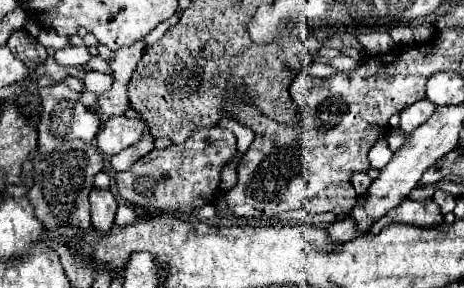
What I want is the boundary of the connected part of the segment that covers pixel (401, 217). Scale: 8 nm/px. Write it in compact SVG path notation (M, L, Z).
M404 200L396 210L388 212L380 220L376 220L370 226L370 232L376 234L382 230L386 224L410 224L410 226L420 226L420 228L430 228L442 224L442 212L438 212L438 204L432 200Z

